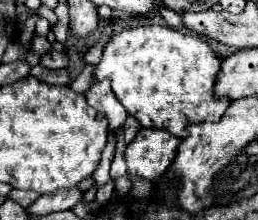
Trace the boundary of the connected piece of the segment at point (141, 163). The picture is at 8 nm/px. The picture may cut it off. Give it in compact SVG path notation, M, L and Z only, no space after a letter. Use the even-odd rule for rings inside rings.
M139 129L135 139L127 145L125 161L127 173L133 177L143 177L155 181L161 177L171 161L175 159L177 145L181 141L161 129Z

